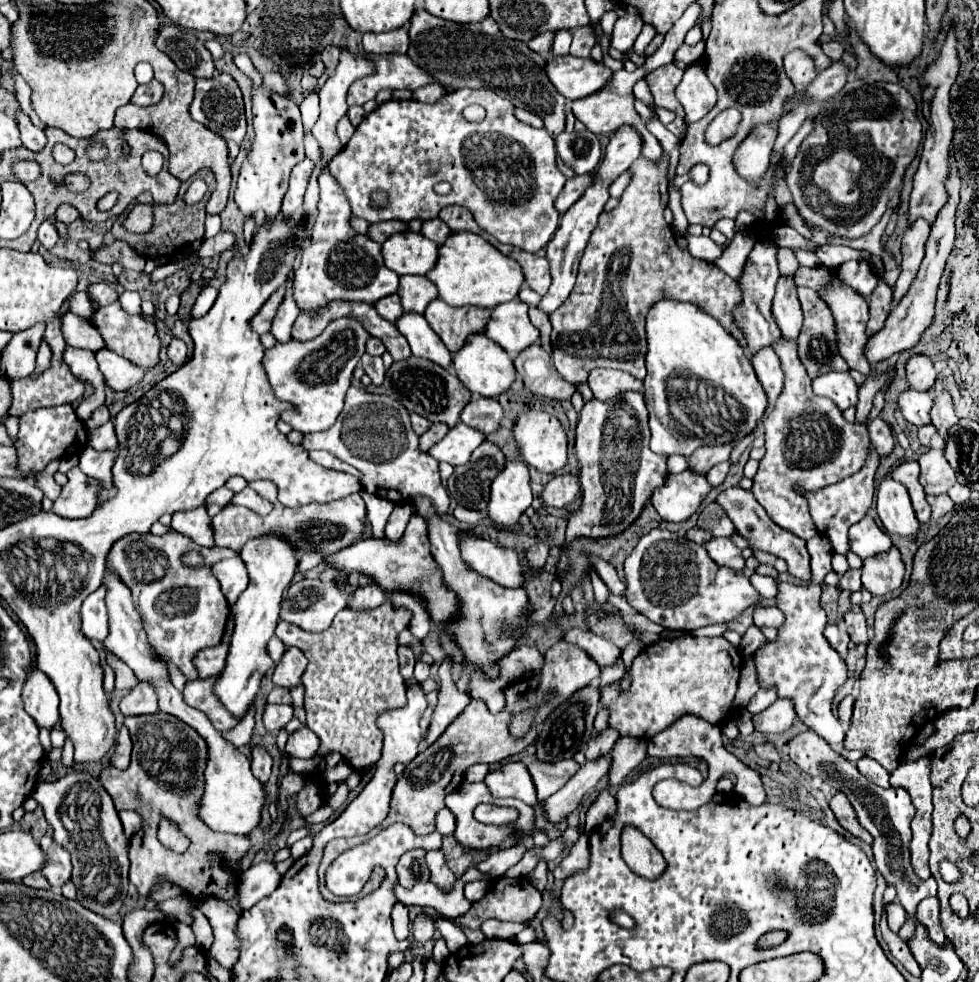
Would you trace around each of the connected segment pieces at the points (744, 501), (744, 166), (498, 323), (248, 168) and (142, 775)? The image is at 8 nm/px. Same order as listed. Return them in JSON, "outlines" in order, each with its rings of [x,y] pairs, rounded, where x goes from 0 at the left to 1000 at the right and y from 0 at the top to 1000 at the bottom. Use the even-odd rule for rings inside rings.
{"outlines":[[[[746,496],[746,498],[742,498],[742,500],[737,500],[733,504],[731,512],[742,520],[742,524],[750,533],[752,541],[766,551],[766,559],[770,559],[770,561],[778,559],[782,563],[789,563],[789,565],[801,569],[805,573],[805,581],[811,588],[815,588],[815,590],[819,590],[823,594],[829,590],[829,584],[827,584],[827,565],[825,565],[821,549],[813,547],[811,543],[805,543],[803,539],[799,539],[791,531],[787,531],[787,526],[782,524],[782,520],[776,516],[776,512],[770,508],[770,504],[766,500],[756,498],[756,496]]],[[[778,125],[778,127],[772,127],[750,154],[748,166],[752,176],[770,190],[778,186],[787,170],[787,156],[793,140],[795,140],[793,127]]],[[[531,304],[507,311],[494,339],[523,364],[550,345],[550,335],[539,325],[539,311]]],[[[270,87],[257,91],[257,117],[259,117],[259,148],[253,156],[239,197],[241,209],[251,223],[261,223],[270,233],[276,233],[286,219],[286,209],[294,192],[294,180],[298,170],[311,162],[311,140],[304,107],[288,99]]],[[[172,726],[129,730],[127,738],[131,740],[137,755],[135,777],[129,785],[121,785],[116,781],[106,783],[102,795],[121,826],[133,824],[145,832],[147,850],[143,856],[139,856],[143,865],[133,865],[133,897],[147,913],[151,911],[155,899],[168,893],[182,899],[198,915],[223,913],[235,918],[241,909],[241,891],[235,887],[233,879],[237,875],[249,873],[249,869],[253,867],[253,852],[221,848],[200,832],[200,820],[204,816],[208,799],[208,753],[196,740],[188,738],[184,732]],[[165,832],[180,838],[182,844],[194,854],[190,869],[182,871],[161,856],[161,840]],[[221,865],[227,865],[229,873],[212,875],[212,869]]]]}

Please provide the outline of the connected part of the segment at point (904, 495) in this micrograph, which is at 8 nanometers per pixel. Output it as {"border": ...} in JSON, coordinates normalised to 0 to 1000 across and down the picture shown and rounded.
{"border":[[[905,486],[899,492],[895,504],[895,516],[897,516],[897,526],[907,543],[930,547],[938,541],[940,531],[936,529],[927,500],[917,490],[911,490],[911,486]]]}

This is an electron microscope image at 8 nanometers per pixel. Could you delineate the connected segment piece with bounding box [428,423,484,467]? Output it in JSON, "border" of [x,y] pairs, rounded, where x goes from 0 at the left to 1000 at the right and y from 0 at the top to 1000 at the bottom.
{"border":[[[468,431],[460,435],[460,439],[454,443],[454,449],[447,449],[439,455],[437,463],[441,463],[445,469],[456,469],[460,474],[474,474],[478,471],[482,459],[494,449],[494,441],[478,435],[474,431]]]}

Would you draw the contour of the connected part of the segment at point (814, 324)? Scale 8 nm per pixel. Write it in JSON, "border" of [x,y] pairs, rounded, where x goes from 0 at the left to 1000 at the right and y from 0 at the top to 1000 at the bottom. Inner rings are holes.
{"border":[[[823,292],[815,294],[815,304],[819,311],[819,319],[821,319],[821,331],[815,341],[815,364],[817,364],[819,372],[823,374],[827,386],[834,386],[846,378],[866,378],[864,368],[856,359],[854,341],[852,341],[852,327],[850,327],[846,313],[842,311],[842,307],[838,307],[838,302],[834,300],[831,294],[823,294]]]}

